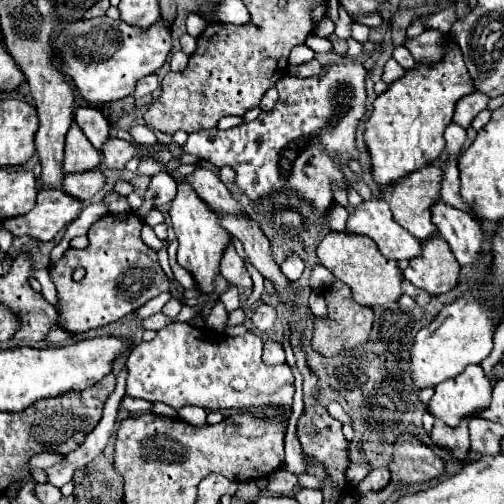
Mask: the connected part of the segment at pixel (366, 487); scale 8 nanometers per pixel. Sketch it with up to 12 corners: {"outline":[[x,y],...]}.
{"outline":[[377,467],[357,485],[361,495],[379,491],[391,479],[387,467]]}

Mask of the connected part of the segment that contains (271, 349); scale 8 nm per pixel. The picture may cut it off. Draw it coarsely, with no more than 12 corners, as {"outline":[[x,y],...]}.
{"outline":[[265,341],[263,361],[279,365],[285,361],[285,349],[279,341]]}

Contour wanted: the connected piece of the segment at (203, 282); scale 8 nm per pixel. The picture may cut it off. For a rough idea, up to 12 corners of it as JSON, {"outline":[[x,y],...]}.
{"outline":[[179,183],[171,215],[179,265],[211,293],[233,237],[221,217]]}

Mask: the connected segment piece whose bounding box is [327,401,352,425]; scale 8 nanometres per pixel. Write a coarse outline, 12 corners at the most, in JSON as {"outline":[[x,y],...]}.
{"outline":[[331,401],[329,414],[342,424],[352,425],[337,401]]}

